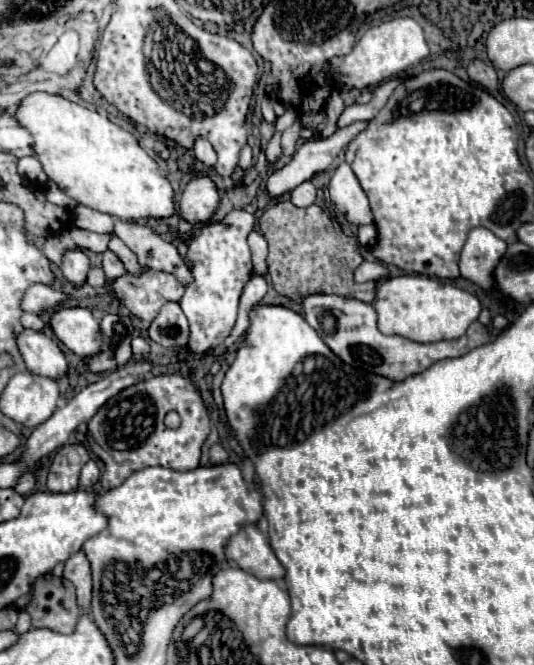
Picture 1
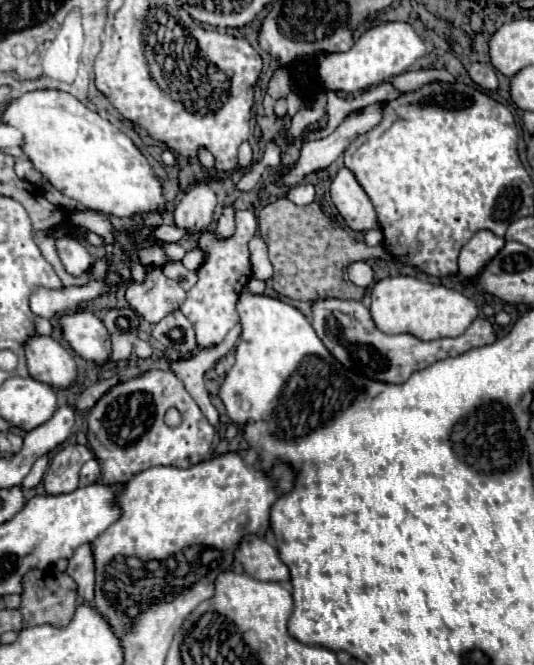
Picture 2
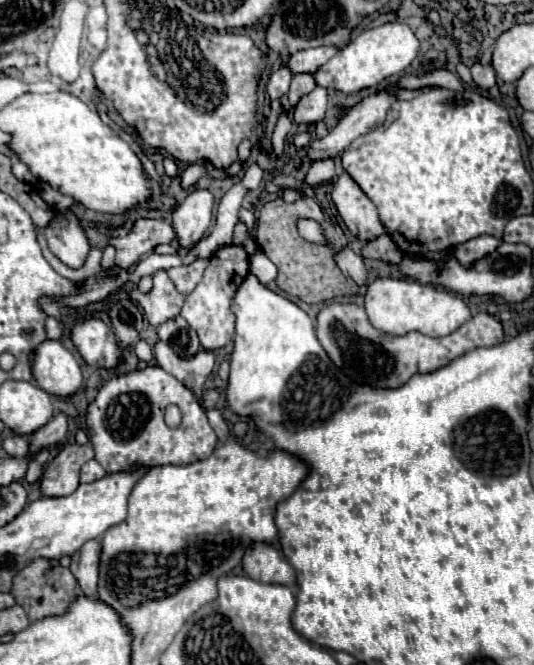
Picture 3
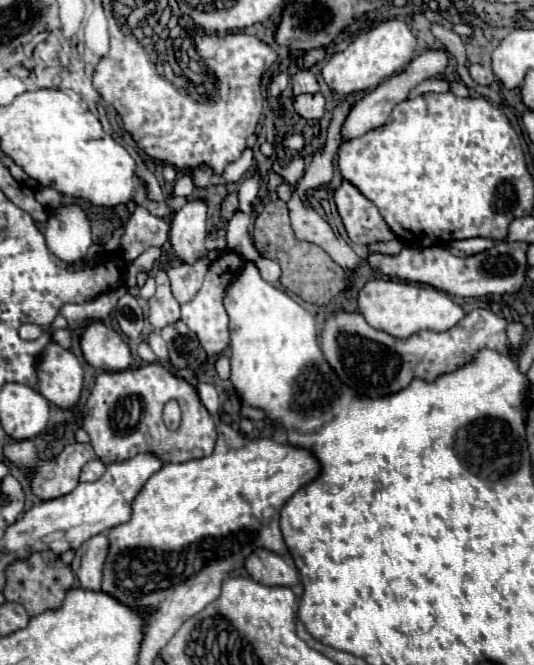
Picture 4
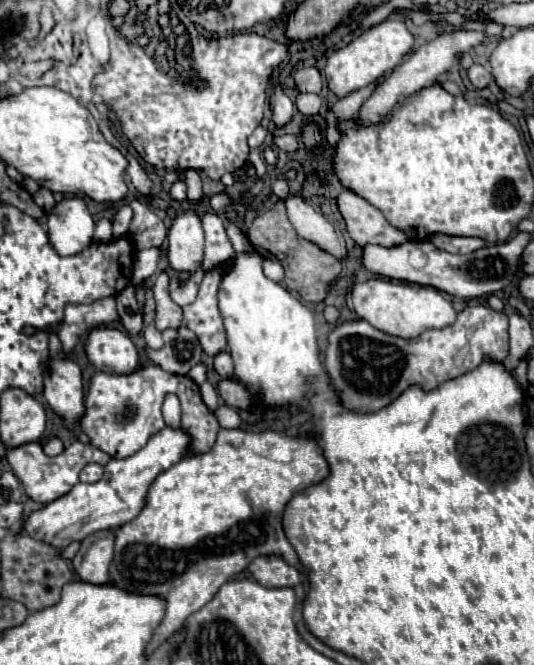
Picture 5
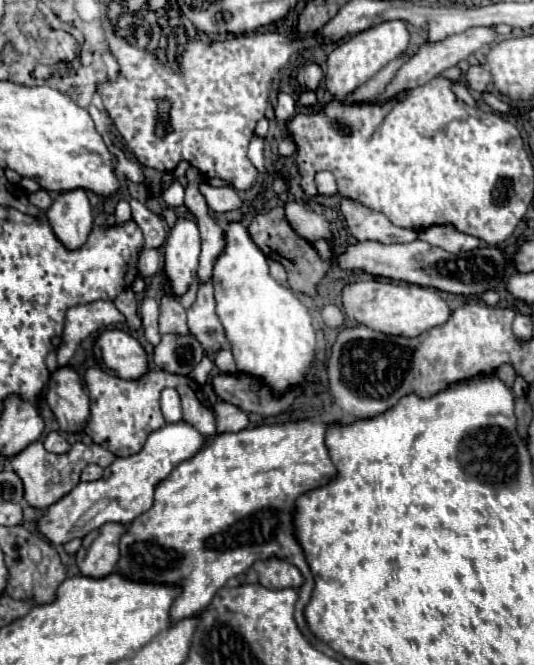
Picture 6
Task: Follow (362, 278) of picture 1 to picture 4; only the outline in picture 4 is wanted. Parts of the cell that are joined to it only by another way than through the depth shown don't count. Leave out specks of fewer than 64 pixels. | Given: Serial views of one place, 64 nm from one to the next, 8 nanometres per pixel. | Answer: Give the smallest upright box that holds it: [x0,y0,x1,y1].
[288,194,358,270]

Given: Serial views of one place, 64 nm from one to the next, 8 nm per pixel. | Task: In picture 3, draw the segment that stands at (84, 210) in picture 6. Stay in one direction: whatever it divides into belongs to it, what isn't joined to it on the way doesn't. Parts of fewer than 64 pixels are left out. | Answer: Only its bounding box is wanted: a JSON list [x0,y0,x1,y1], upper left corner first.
[44,210,90,268]

